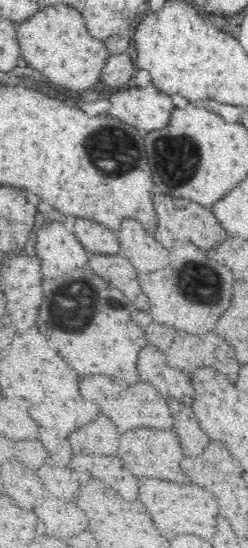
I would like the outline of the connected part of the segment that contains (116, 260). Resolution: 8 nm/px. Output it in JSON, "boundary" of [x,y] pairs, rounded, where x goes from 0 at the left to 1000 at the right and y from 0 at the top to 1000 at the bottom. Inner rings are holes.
{"boundary":[[[359,464],[351,484],[387,502],[411,505],[427,516],[492,529],[528,555],[548,555],[560,566],[597,568],[601,553],[556,516],[556,493],[488,464]]]}

